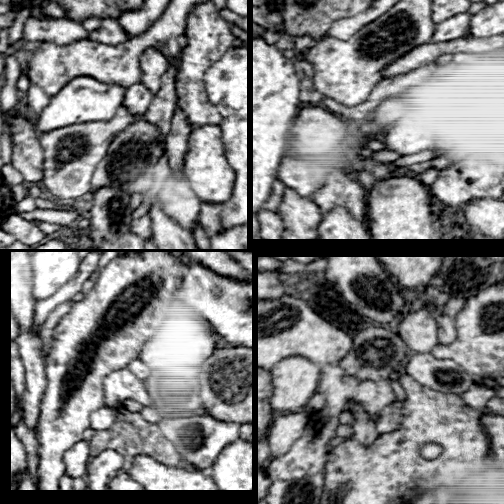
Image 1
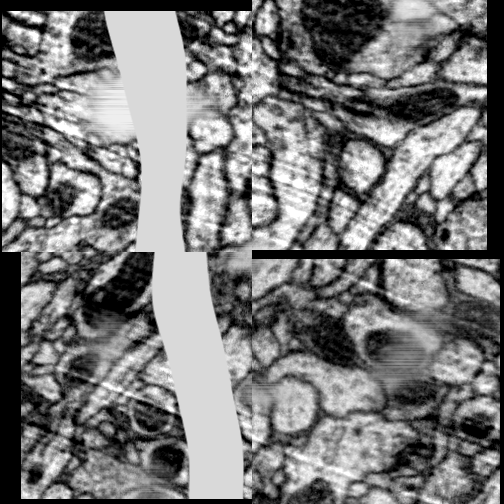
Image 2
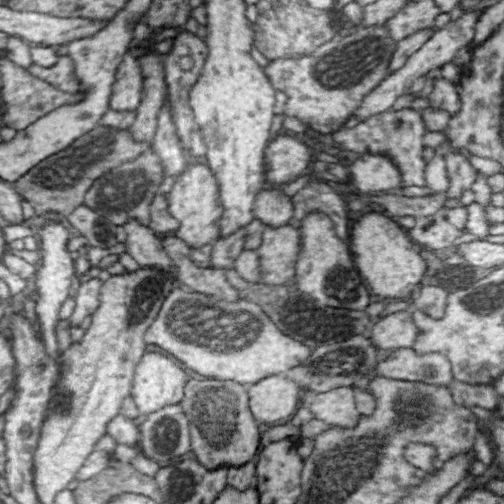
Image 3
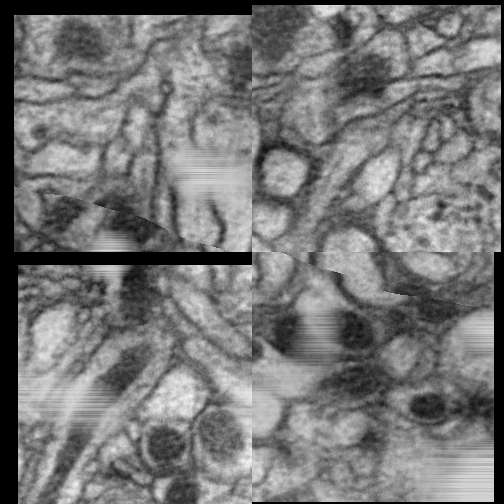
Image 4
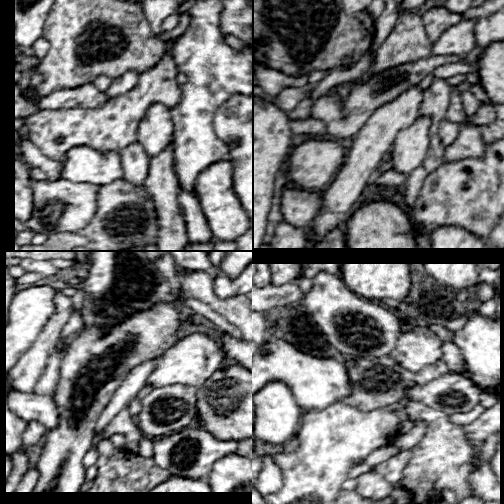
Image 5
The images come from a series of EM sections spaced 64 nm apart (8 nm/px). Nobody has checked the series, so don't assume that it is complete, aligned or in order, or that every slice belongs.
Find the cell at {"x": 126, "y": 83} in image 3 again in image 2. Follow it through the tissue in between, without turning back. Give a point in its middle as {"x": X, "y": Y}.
{"x": 212, "y": 131}

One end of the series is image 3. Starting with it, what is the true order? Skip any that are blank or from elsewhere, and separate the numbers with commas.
3, 1, 4, 5, 2

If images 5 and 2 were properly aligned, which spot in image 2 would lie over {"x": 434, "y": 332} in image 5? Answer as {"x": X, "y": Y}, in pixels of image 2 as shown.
{"x": 470, "y": 348}

